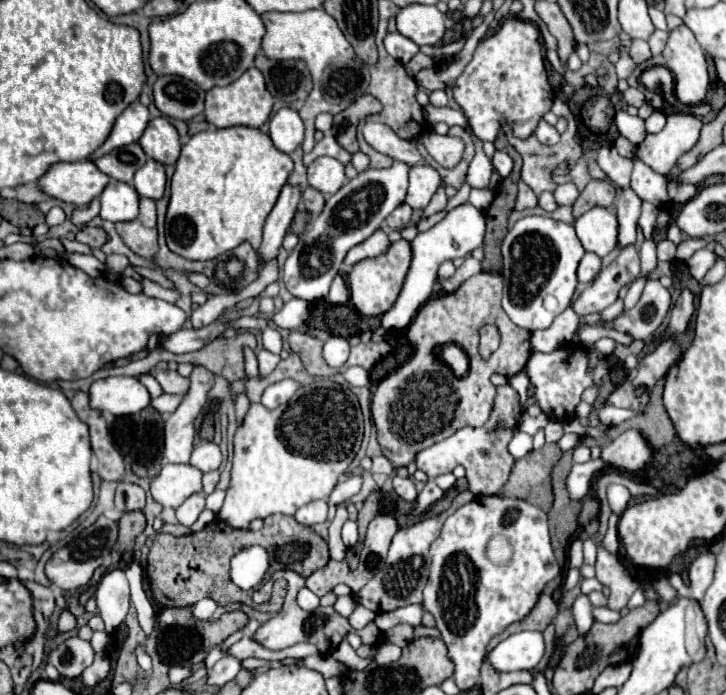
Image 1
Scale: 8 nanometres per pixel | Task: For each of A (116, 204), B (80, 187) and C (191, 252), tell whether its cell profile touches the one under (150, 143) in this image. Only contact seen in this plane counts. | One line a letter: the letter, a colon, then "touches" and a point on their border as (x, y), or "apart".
A: apart
B: apart
C: touches (179, 155)

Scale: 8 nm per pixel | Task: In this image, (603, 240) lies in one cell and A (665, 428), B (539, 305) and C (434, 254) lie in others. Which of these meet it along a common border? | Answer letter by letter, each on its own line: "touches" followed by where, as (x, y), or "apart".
A: apart
B: touches (579, 238)
C: apart

